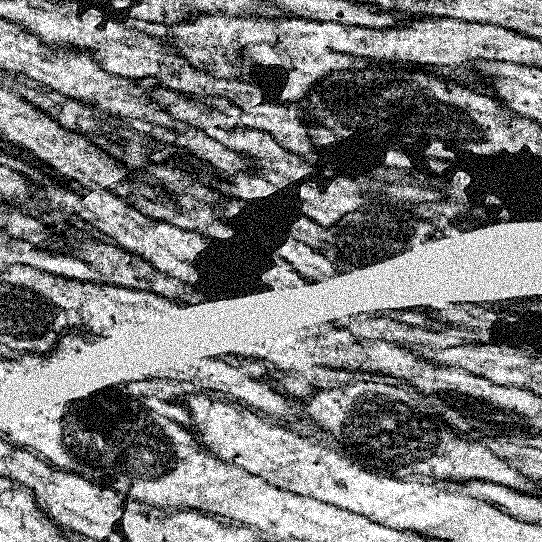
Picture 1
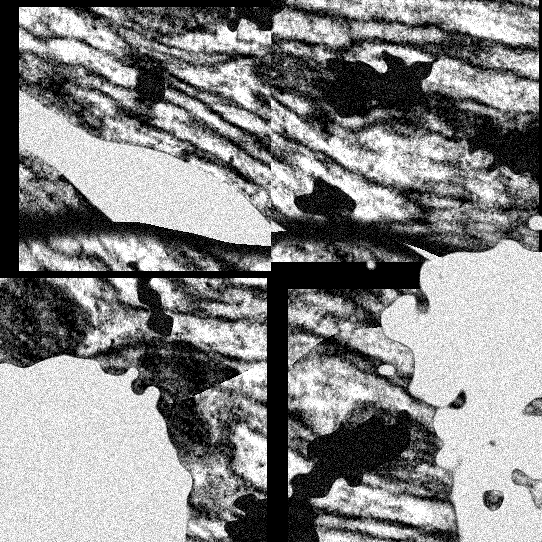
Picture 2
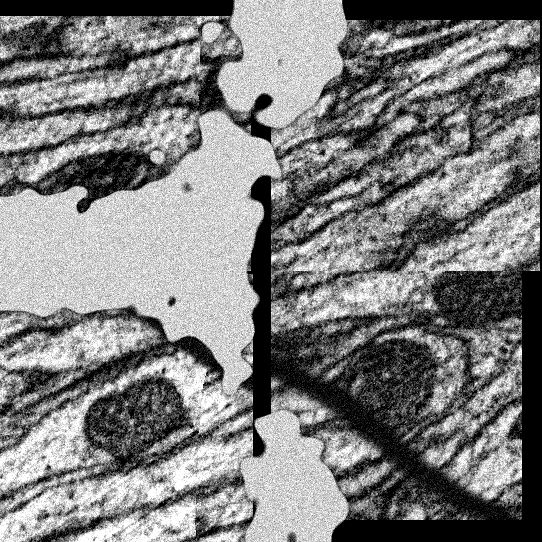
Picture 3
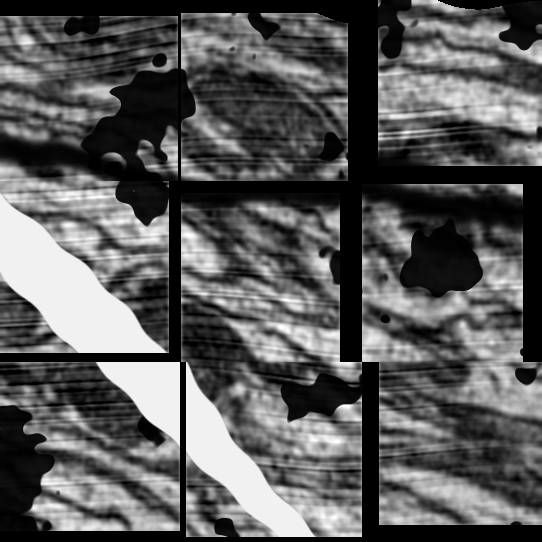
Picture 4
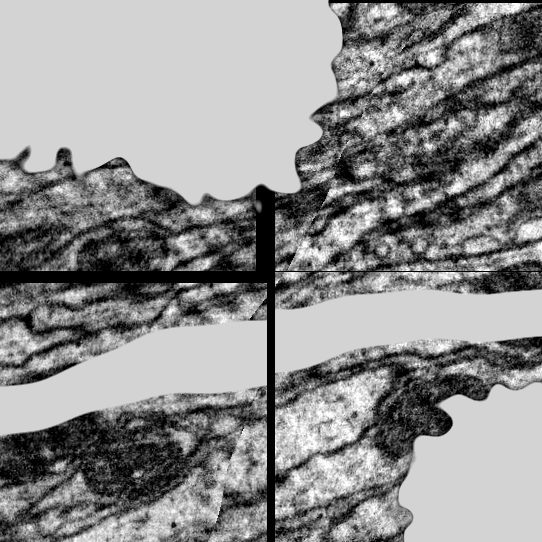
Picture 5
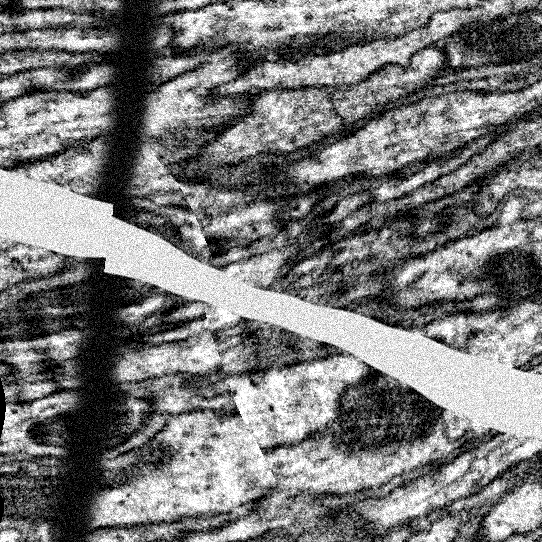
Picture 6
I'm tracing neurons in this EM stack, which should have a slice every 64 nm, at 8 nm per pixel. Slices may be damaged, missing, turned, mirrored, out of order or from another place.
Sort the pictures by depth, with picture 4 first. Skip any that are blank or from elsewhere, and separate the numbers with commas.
4, 2, 3, 1, 5, 6

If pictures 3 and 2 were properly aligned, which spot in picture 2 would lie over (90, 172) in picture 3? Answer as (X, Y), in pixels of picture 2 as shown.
(443, 100)

